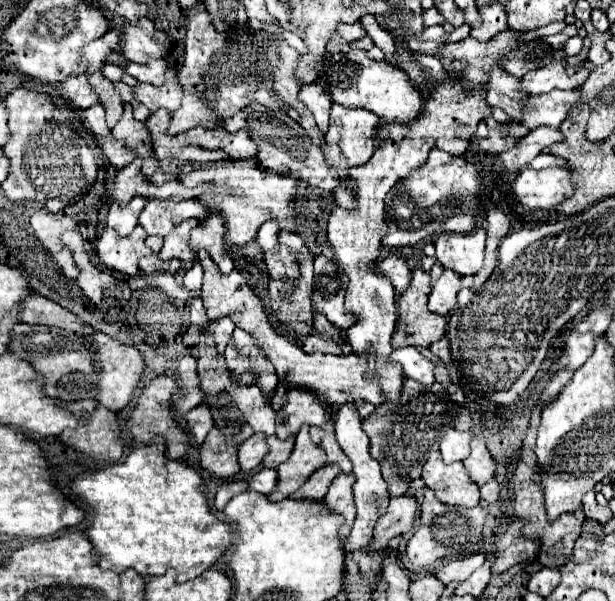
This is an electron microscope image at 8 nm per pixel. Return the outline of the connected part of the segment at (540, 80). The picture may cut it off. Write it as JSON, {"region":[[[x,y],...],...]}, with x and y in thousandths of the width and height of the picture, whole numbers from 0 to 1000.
{"region":[[[906,93],[893,110],[857,120],[857,126],[847,130],[844,150],[857,153],[857,156],[889,156],[902,146],[932,150],[932,146],[941,146],[948,140],[948,133],[954,133],[954,126],[958,126],[958,116],[948,110],[938,113],[938,120],[922,123],[919,100],[912,93]]]}

